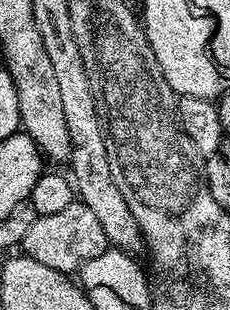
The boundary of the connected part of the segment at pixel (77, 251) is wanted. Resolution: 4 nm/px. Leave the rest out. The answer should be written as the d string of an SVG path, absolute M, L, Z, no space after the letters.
M78 200L69 204L69 208L64 208L62 212L53 212L53 216L38 215L29 232L25 232L25 240L21 244L22 253L26 257L37 260L37 264L45 264L45 268L59 270L68 276L78 272L86 261L101 256L108 247L101 220L97 220L93 208Z

